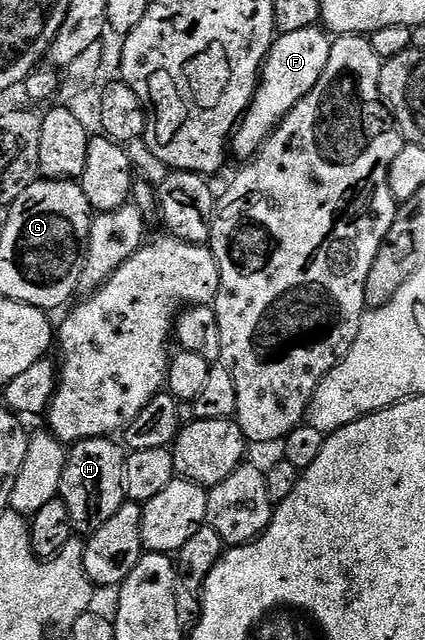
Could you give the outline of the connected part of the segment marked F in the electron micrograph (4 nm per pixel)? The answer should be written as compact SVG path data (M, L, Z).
M316 26L306 30L294 30L294 34L277 35L275 39L264 65L260 68L260 85L257 86L252 101L249 104L247 101L246 111L234 132L234 144L236 140L236 148L244 158L255 156L260 145L280 125L284 115L291 112L303 96L308 95L313 82L320 77L320 71L324 69L324 61L330 47L329 37Z

